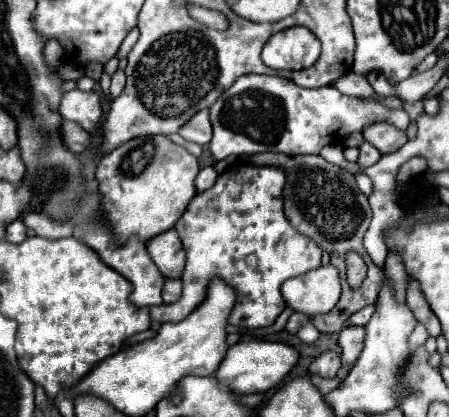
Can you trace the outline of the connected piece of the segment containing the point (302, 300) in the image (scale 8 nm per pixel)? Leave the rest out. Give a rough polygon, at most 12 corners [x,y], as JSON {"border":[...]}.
{"border":[[319,266],[283,284],[301,314],[325,314],[341,296],[339,270]]}

